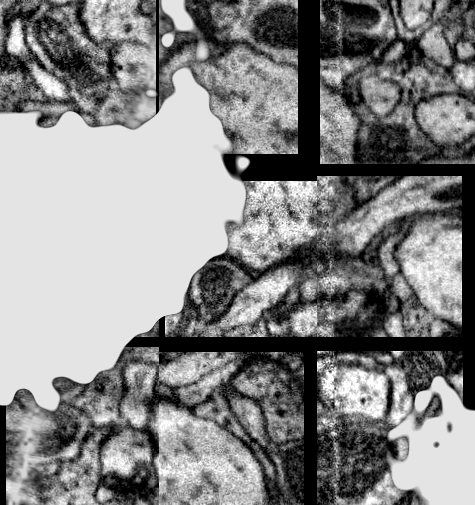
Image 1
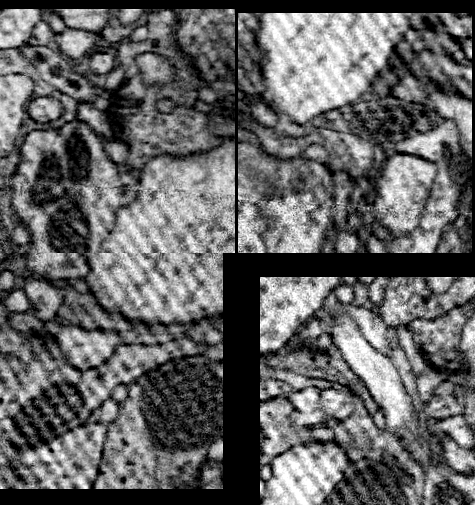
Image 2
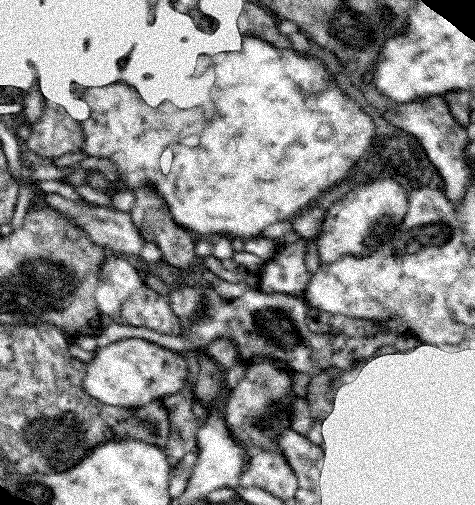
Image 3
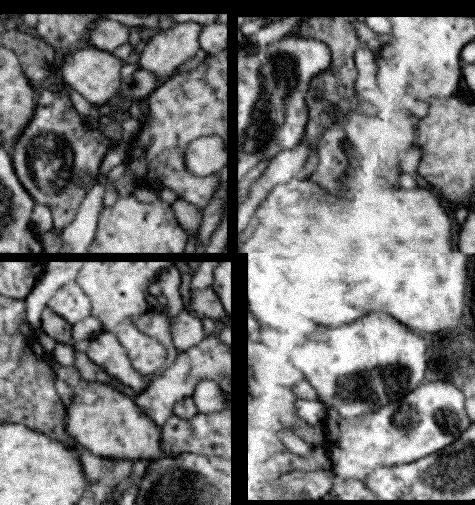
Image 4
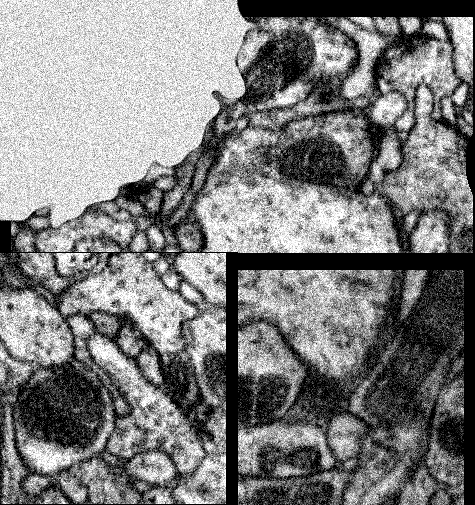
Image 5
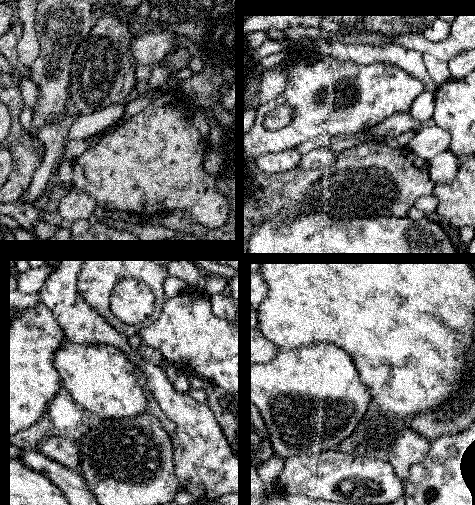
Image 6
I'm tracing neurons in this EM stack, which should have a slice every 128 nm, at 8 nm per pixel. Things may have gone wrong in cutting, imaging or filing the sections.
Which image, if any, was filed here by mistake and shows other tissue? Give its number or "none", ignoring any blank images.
none

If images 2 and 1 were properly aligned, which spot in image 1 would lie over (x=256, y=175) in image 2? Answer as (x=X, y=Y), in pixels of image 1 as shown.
(x=354, y=231)

